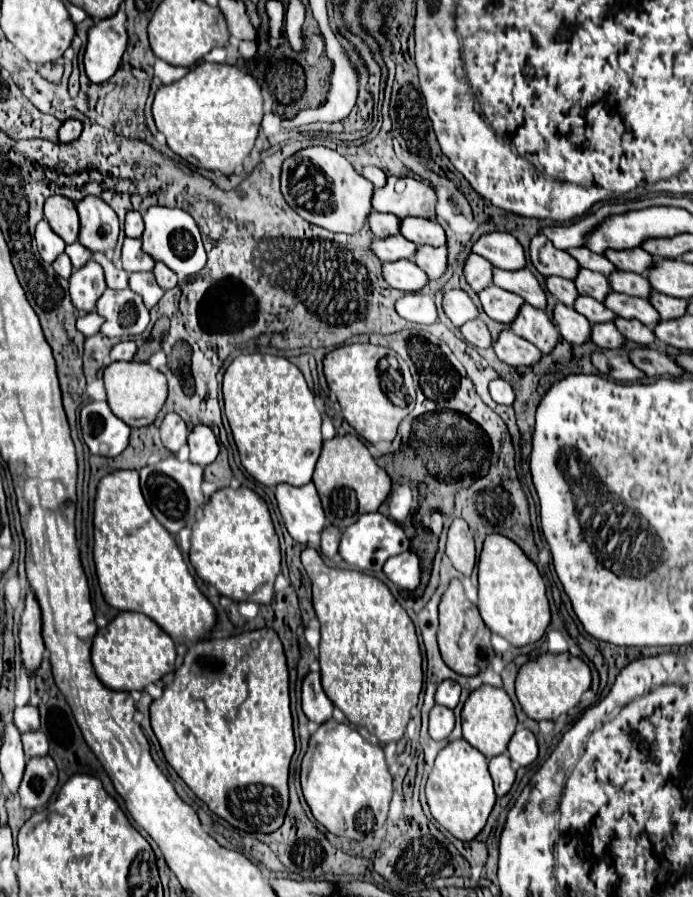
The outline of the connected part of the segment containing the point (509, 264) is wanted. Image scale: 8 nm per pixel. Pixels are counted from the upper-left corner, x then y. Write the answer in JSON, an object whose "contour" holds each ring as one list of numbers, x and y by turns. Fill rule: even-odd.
{"contour":[[488,233,474,243,474,253,486,257,494,267,518,271,526,267,524,247,510,233]]}

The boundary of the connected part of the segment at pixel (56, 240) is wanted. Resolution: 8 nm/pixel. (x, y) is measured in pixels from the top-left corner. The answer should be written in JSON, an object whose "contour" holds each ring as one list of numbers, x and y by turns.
{"contour":[[44,219,36,227,36,243,38,243,38,251,46,263,52,263,58,255,64,253,64,247,66,247,66,243,46,225]]}

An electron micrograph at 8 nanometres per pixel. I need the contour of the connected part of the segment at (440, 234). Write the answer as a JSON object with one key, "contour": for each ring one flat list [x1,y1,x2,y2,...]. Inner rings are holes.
{"contour":[[406,217,402,219,400,231,408,241,414,241,416,245,432,245,432,247,446,245,446,233,438,221]]}

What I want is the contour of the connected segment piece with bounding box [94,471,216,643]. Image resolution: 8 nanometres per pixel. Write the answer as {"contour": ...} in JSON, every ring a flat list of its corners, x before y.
{"contour":[[114,471,98,483,98,493,94,501,94,563,100,589,108,605,120,611,136,611,148,615,176,641,198,641,216,627,216,609,198,589,174,537,156,521,150,507,146,505,144,495,140,491,138,471]]}

